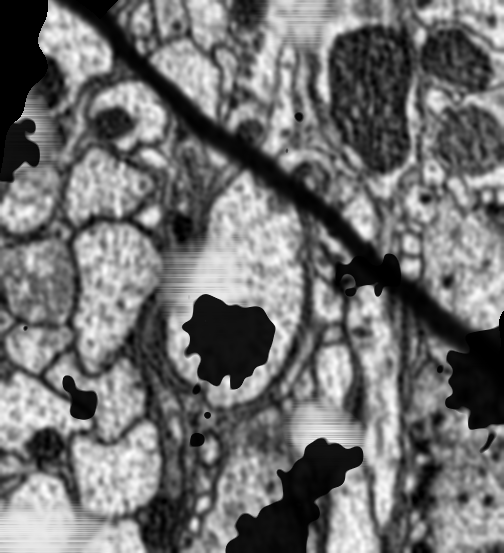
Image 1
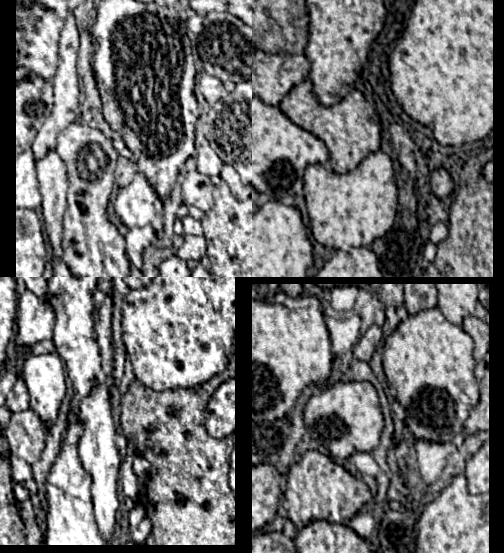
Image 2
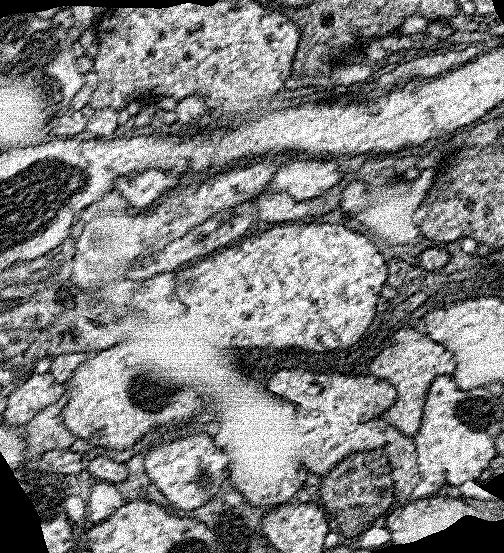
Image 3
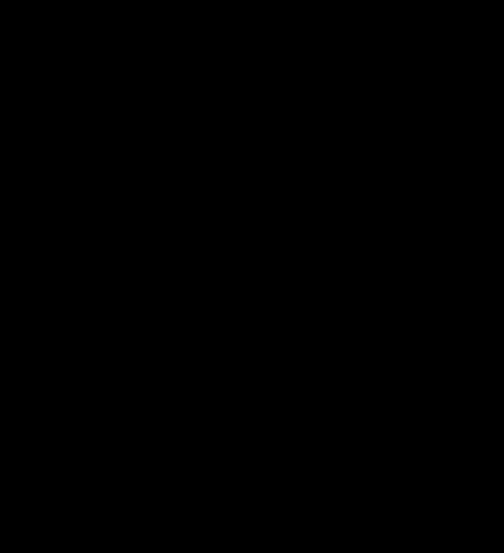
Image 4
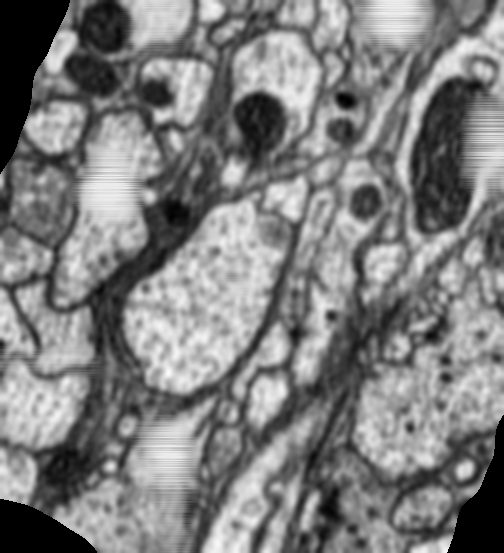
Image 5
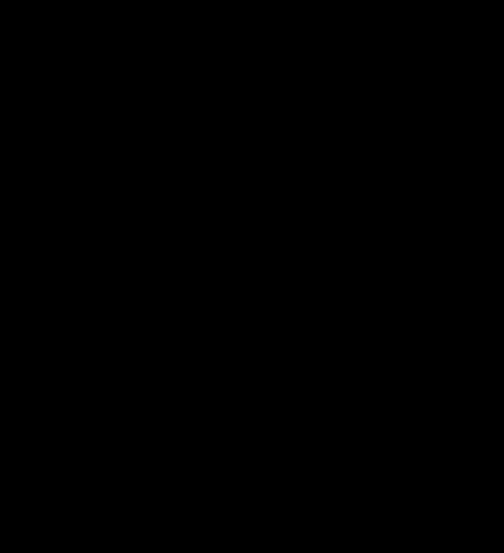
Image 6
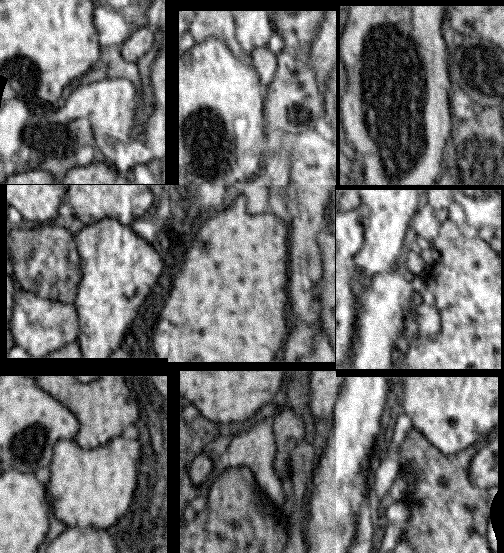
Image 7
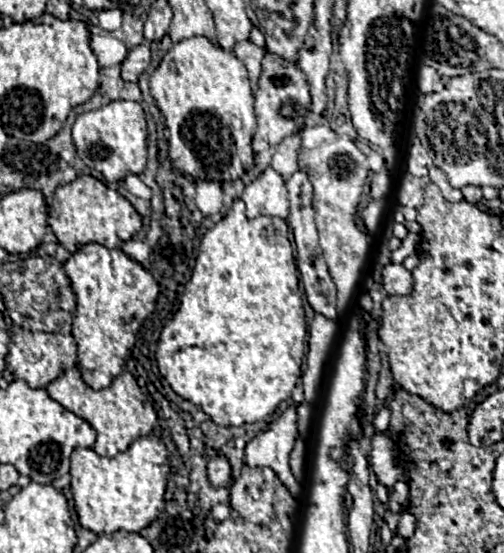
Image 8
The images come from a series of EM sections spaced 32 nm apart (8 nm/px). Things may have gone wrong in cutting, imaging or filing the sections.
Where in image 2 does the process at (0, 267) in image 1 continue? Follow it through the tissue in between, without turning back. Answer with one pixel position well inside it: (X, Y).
(272, 14)

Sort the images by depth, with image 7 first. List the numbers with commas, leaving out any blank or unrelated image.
7, 3, 8, 5, 2, 1

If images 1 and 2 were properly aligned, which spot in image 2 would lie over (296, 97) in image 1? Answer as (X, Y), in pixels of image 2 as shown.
(79, 76)

